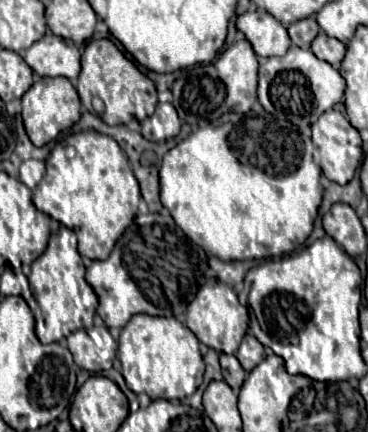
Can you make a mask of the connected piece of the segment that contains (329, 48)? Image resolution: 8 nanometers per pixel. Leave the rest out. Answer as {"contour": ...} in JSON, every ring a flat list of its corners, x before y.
{"contour":[[324,31,318,33,316,41,312,41,312,53,322,59,322,61,328,61,334,69,340,69,340,61,344,59,344,53,346,53,346,47,344,43,340,43,338,39,332,39,328,37]]}

